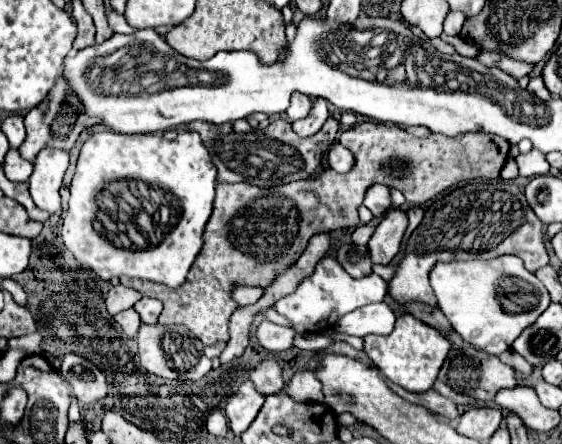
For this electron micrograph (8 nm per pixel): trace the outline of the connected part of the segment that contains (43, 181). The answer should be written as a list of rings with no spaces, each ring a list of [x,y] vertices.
[[[44,148],[42,152],[38,152],[28,184],[32,200],[40,210],[46,210],[48,214],[58,214],[62,210],[58,190],[62,186],[62,176],[66,168],[68,152],[54,148]]]

